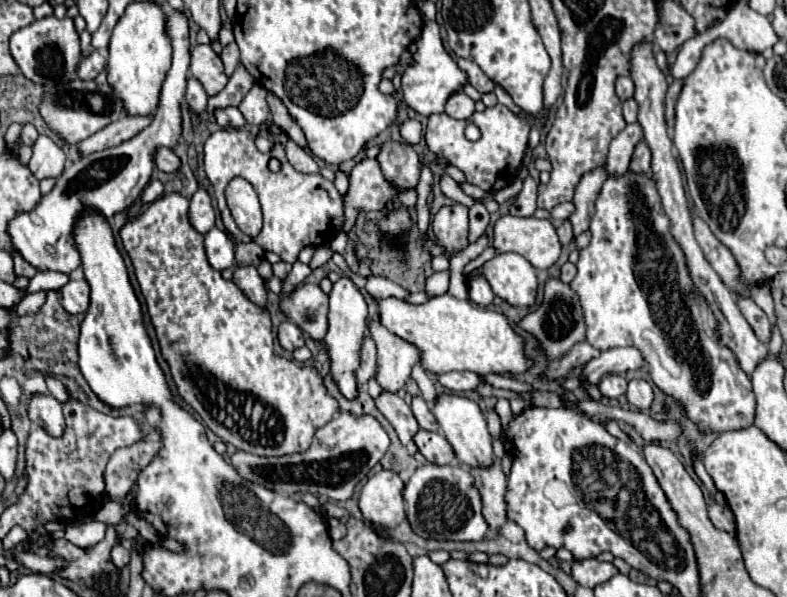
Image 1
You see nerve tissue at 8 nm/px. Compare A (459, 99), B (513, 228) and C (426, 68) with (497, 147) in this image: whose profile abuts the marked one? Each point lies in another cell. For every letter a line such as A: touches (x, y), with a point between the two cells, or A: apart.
A: touches (460, 119)
B: apart
C: touches (436, 113)

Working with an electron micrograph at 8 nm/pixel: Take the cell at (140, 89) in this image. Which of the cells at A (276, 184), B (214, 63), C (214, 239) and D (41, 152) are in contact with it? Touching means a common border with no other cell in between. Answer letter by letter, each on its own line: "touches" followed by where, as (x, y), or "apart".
A: apart
B: apart
C: apart
D: apart

